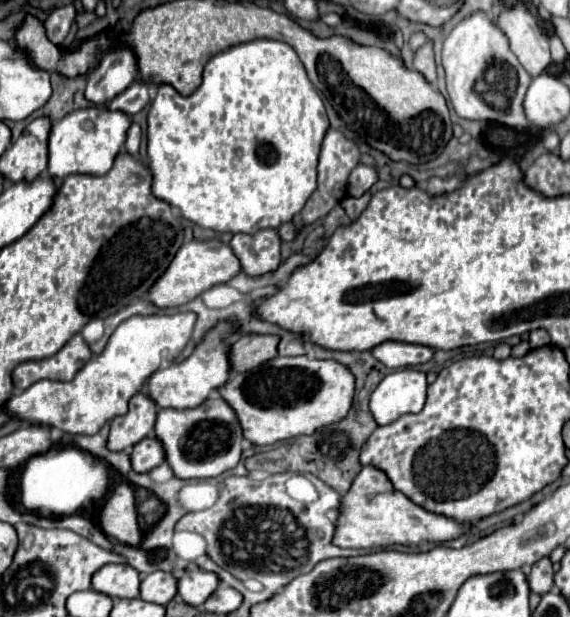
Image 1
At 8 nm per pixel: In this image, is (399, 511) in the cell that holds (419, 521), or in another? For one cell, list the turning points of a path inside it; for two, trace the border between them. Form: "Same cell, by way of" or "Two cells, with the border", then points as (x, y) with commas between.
Same cell, by way of (408, 522)

